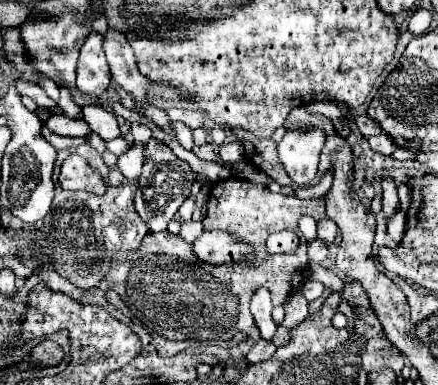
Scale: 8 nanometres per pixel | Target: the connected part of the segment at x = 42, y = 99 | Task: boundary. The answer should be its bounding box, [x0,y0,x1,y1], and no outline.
[16,79,57,111]

